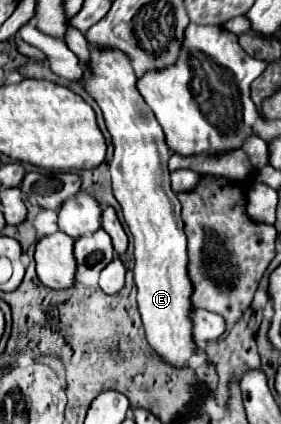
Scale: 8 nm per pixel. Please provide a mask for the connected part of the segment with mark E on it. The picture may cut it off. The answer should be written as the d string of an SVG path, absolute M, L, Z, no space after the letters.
M89 46L91 60L87 64L87 72L91 76L83 76L81 84L85 92L99 104L105 116L107 130L111 134L115 156L111 162L111 178L113 178L113 194L117 202L121 204L123 218L135 238L135 284L137 284L137 302L139 312L143 318L147 342L153 346L153 350L169 364L173 366L187 366L191 356L195 354L195 342L191 336L191 320L189 320L189 296L191 296L191 282L187 276L187 240L183 234L181 224L181 204L171 190L169 184L169 170L167 162L171 158L171 152L165 144L163 130L159 122L155 120L151 108L145 104L143 96L137 90L137 76L131 68L131 60L125 52L119 52L115 48L93 48Z

